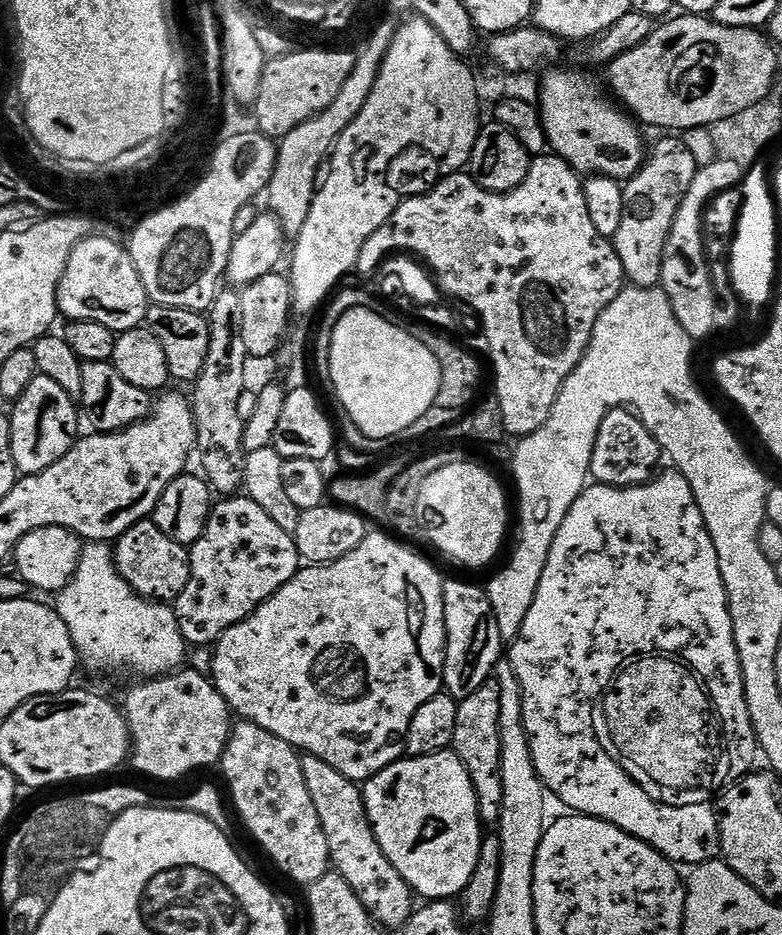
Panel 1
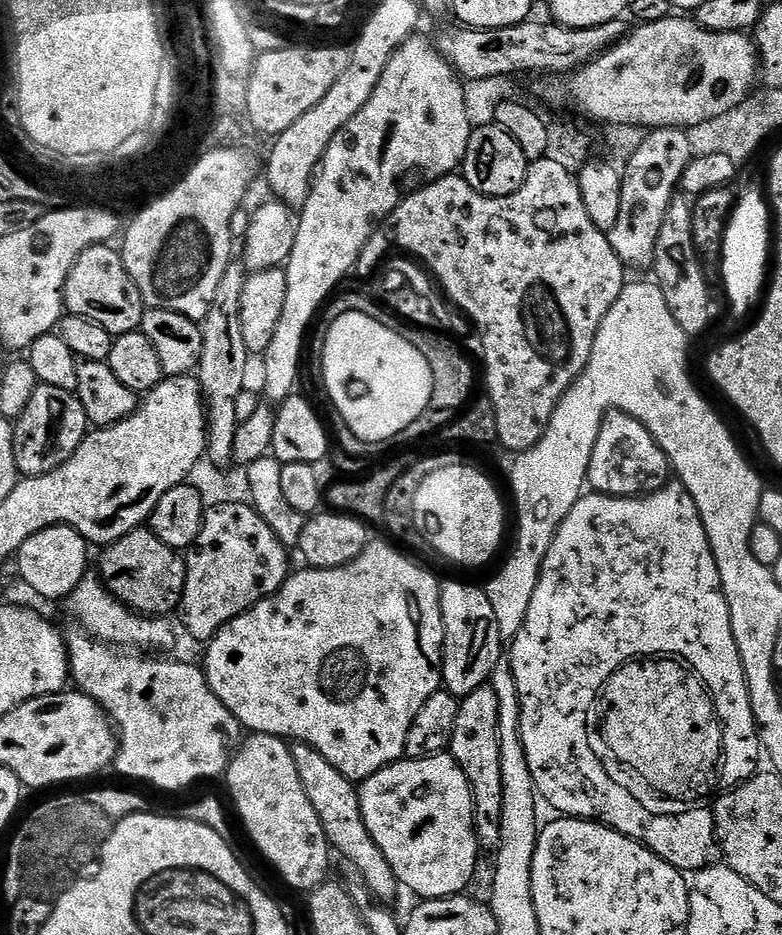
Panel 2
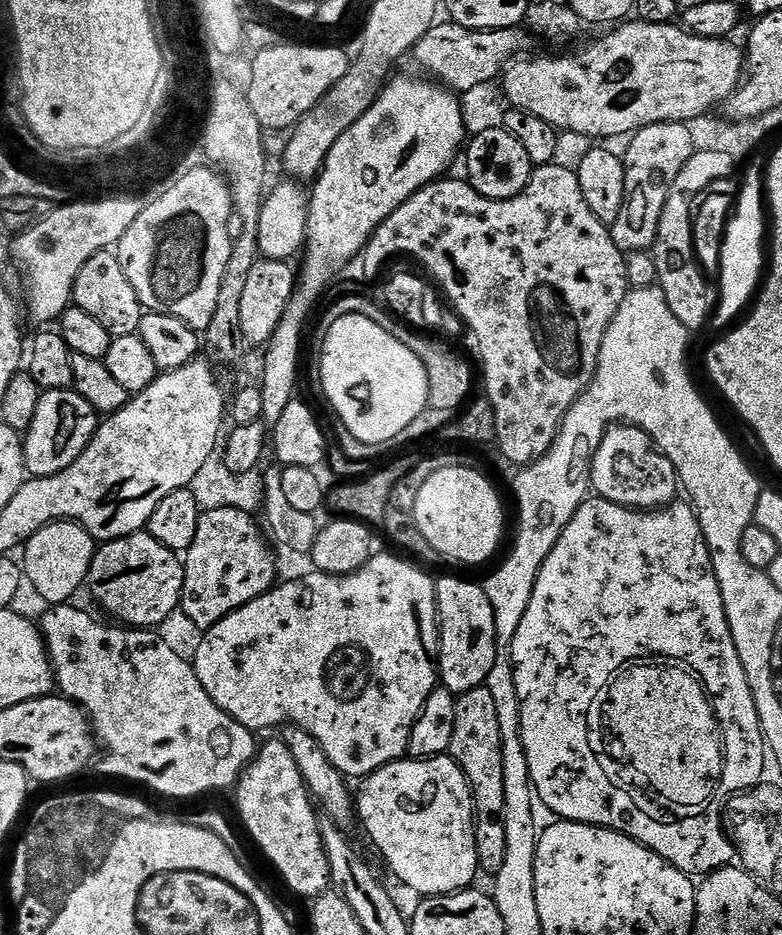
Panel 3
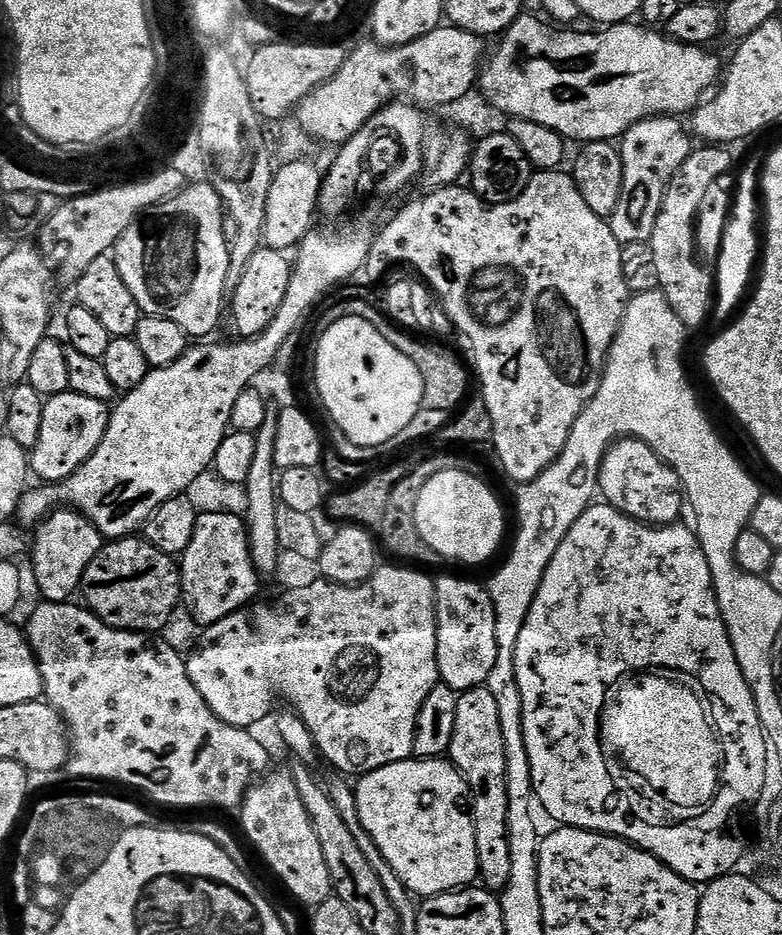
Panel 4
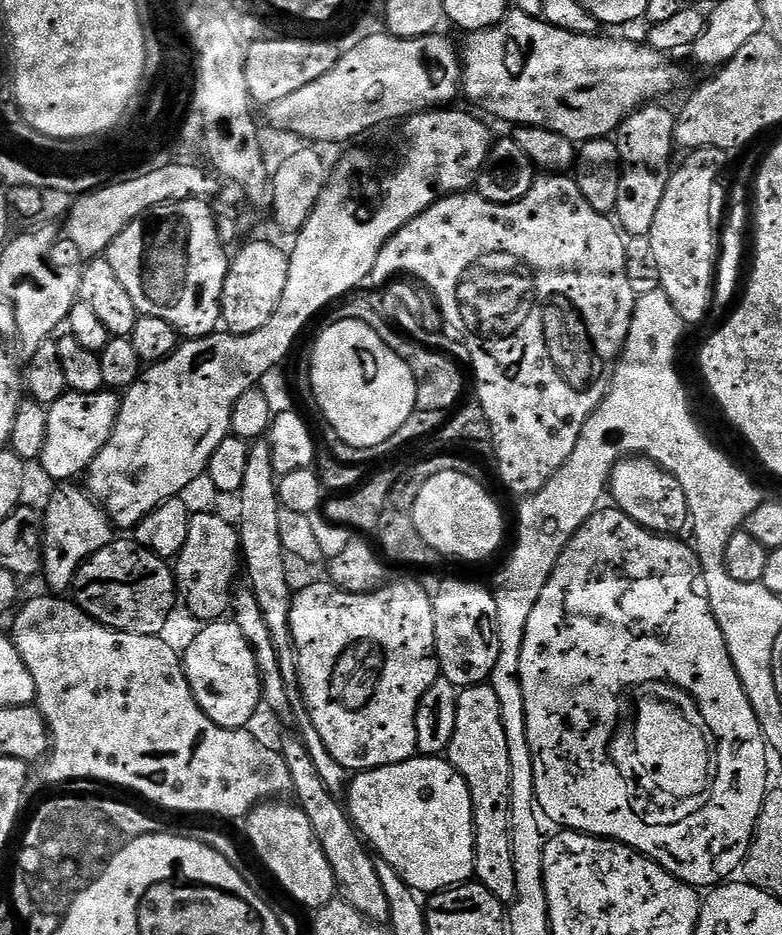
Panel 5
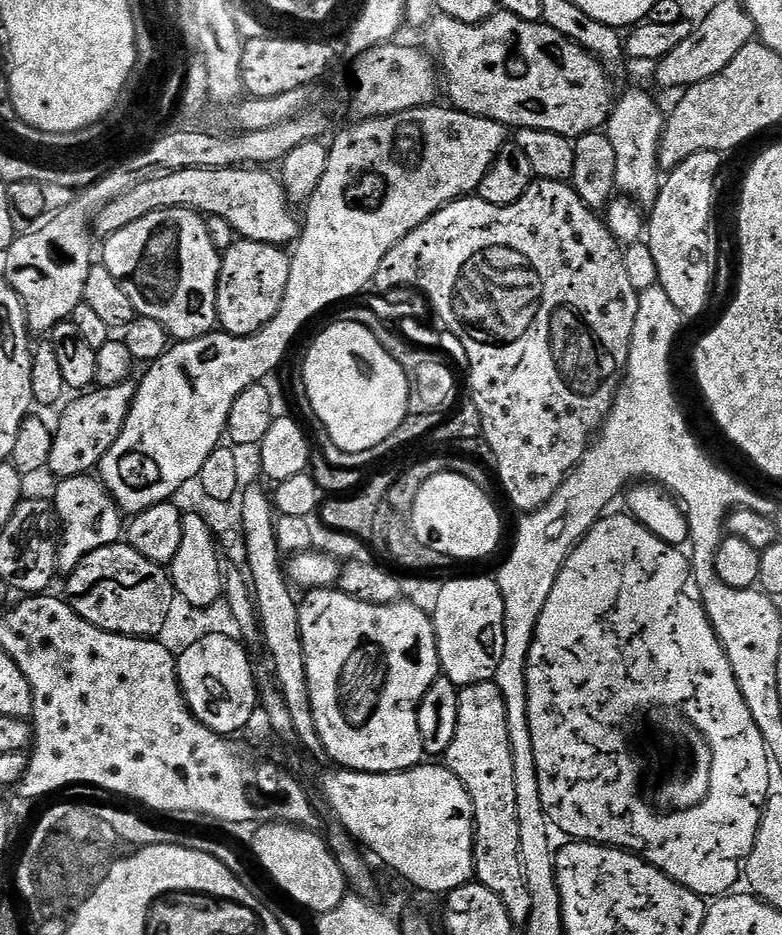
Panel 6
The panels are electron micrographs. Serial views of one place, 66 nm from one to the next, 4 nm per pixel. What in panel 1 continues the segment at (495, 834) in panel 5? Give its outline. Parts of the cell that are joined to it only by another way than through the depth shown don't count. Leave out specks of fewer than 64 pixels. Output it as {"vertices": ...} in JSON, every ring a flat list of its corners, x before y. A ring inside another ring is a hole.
{"vertices":[[493,678,482,682,470,698,458,703,458,722,454,725,454,738,451,751,466,766,466,774,470,774,470,782,476,791,476,799,485,802,493,796,504,795,502,790,502,738,500,737,500,715,502,714,502,686]]}

